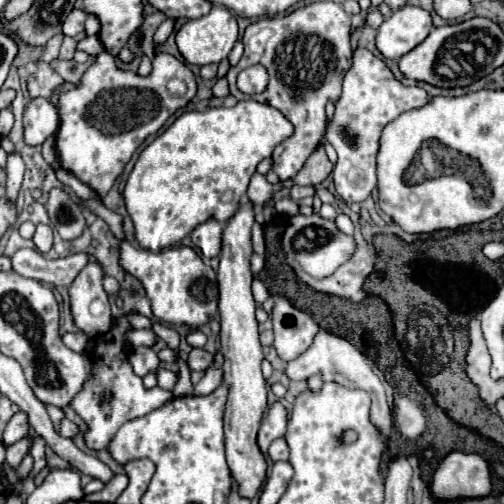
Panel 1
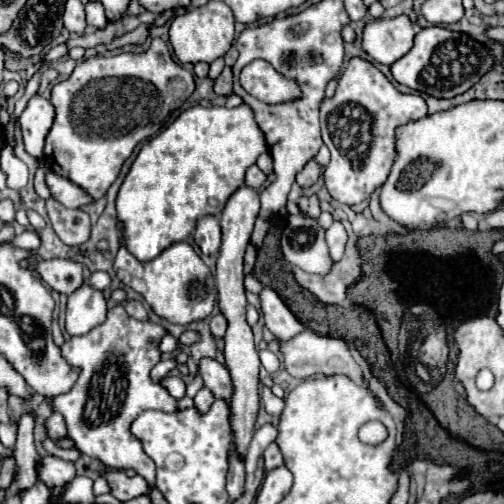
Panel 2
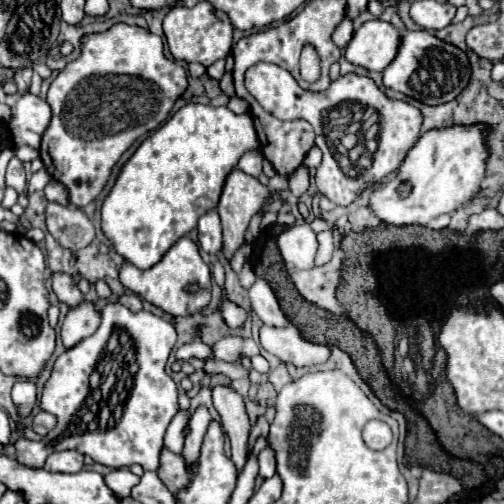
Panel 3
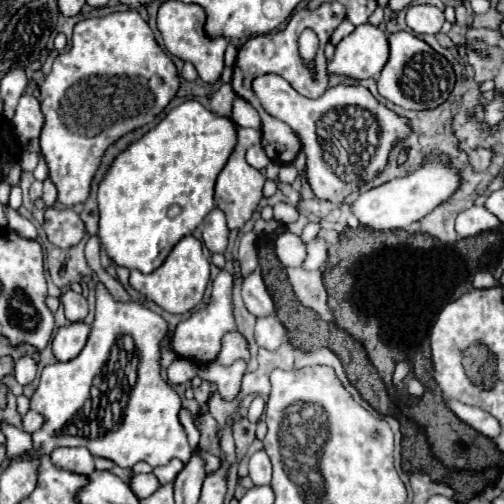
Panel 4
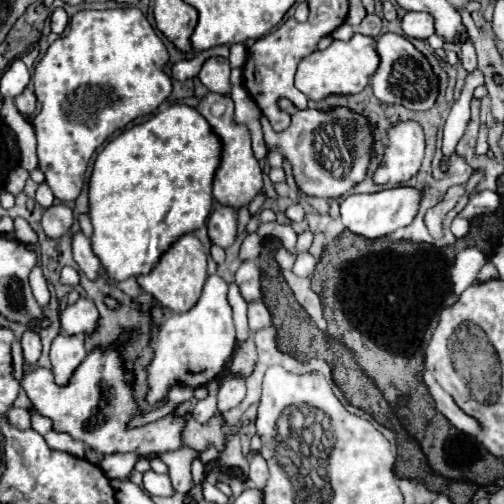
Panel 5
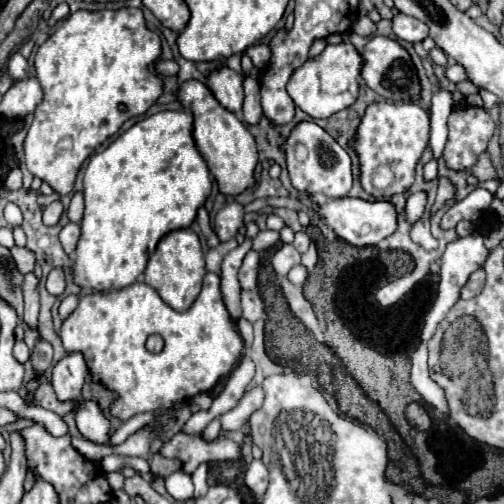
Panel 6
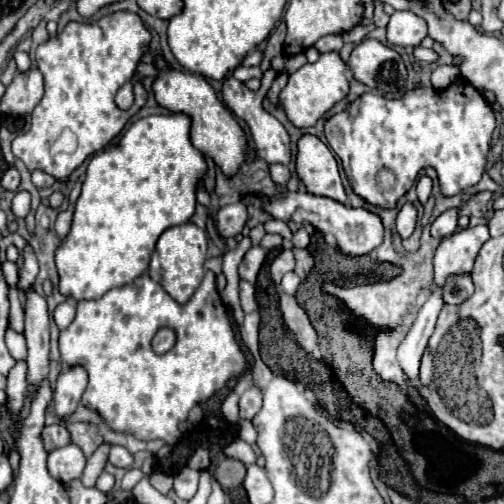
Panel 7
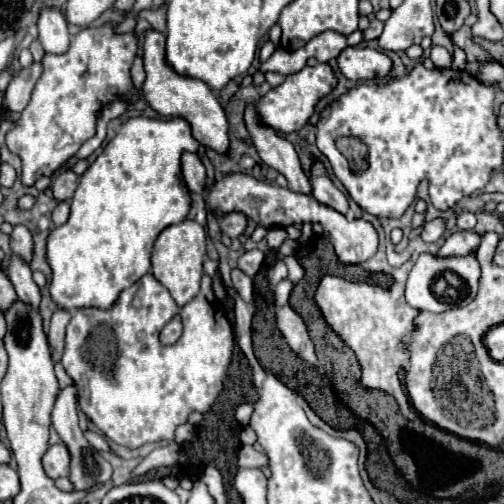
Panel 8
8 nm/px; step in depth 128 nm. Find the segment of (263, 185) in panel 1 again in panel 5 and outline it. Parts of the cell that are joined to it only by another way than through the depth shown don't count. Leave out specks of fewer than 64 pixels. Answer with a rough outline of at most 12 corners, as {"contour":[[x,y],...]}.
{"contour":[[244,86],[232,88],[236,116],[250,130],[254,156],[266,156],[260,108]]}

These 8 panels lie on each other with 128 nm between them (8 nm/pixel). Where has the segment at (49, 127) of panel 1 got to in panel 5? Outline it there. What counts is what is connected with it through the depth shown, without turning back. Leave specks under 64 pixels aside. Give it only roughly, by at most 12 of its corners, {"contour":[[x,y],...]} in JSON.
{"contour":[[26,88],[14,104],[20,114],[32,114],[36,96]]}

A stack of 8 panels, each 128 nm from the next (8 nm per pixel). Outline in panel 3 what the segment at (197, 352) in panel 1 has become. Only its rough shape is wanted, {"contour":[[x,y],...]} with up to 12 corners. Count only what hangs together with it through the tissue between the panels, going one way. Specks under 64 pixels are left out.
{"contour":[[226,386],[212,390],[214,408],[232,442],[238,470],[248,458],[250,420],[242,396]]}

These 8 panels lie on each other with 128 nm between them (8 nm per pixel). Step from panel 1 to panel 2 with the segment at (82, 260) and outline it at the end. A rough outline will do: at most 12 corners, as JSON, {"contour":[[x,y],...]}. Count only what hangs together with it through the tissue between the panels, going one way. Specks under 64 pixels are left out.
{"contour":[[36,258],[22,262],[58,294],[84,284],[82,264]]}

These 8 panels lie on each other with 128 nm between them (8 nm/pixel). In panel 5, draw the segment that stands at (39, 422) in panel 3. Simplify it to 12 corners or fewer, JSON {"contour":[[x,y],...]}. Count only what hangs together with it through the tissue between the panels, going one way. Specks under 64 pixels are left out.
{"contour":[[8,408],[6,420],[20,430],[30,428],[30,412]]}

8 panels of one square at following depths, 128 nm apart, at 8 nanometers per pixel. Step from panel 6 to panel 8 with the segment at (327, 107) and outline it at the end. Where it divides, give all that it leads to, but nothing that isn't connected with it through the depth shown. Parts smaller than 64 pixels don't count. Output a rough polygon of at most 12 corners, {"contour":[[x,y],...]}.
{"contour":[[328,64],[304,66],[256,102],[264,126],[306,126],[336,86]]}

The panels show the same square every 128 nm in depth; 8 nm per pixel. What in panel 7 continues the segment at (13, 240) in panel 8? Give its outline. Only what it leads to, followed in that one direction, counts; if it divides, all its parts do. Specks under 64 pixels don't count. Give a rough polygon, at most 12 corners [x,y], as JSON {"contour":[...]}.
{"contour":[[30,244],[24,246],[18,288],[26,290],[38,274],[38,260]]}

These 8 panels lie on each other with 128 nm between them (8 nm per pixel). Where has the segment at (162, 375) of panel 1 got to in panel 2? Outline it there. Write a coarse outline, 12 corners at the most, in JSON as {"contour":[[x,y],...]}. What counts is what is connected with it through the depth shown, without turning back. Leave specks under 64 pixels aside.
{"contour":[[166,376],[164,386],[168,392],[182,400],[186,386],[180,378]]}

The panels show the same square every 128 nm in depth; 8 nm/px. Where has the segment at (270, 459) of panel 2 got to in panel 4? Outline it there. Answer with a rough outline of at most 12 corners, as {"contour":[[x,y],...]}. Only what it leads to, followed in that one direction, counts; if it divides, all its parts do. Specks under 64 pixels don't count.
{"contour":[[264,450],[250,458],[254,486],[270,484],[272,464]]}

